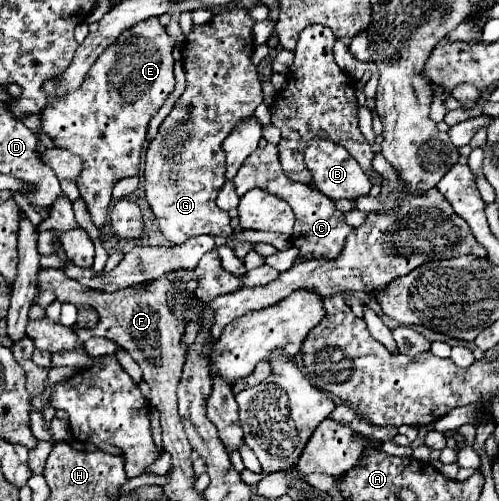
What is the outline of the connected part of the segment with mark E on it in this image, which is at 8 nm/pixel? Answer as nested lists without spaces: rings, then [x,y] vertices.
[[[159,18],[139,22],[121,32],[119,38],[107,46],[85,74],[79,88],[63,98],[55,98],[41,112],[43,130],[53,144],[83,160],[83,170],[75,182],[99,230],[107,222],[115,182],[139,174],[147,124],[175,90],[173,46],[175,40],[159,24]]]

